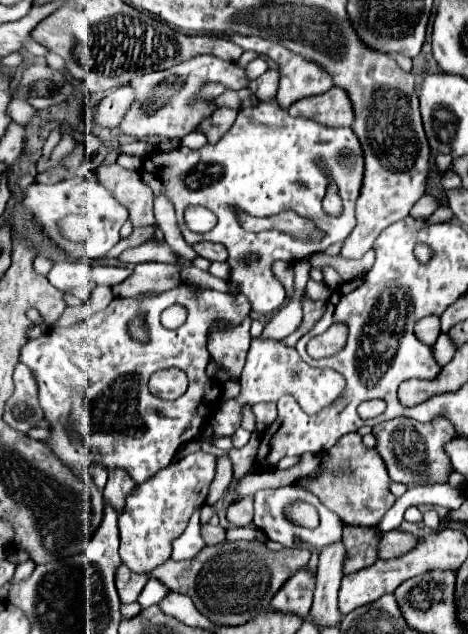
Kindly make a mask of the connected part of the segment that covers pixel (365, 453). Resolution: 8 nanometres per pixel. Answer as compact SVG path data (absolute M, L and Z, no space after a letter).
M345 434L321 458L321 474L317 478L303 478L297 486L313 492L343 524L377 526L383 514L393 506L395 496L389 492L389 474L385 462L375 448L365 448L359 434Z

